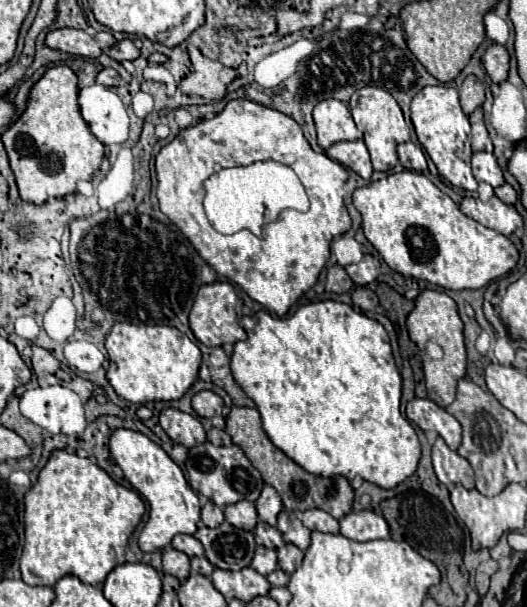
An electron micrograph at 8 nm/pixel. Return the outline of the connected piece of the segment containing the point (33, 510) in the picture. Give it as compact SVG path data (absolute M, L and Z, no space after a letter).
M53 451L37 485L25 495L23 581L53 587L61 577L75 575L87 585L101 585L115 565L125 563L127 541L143 513L143 499L133 489L115 483L89 459Z

